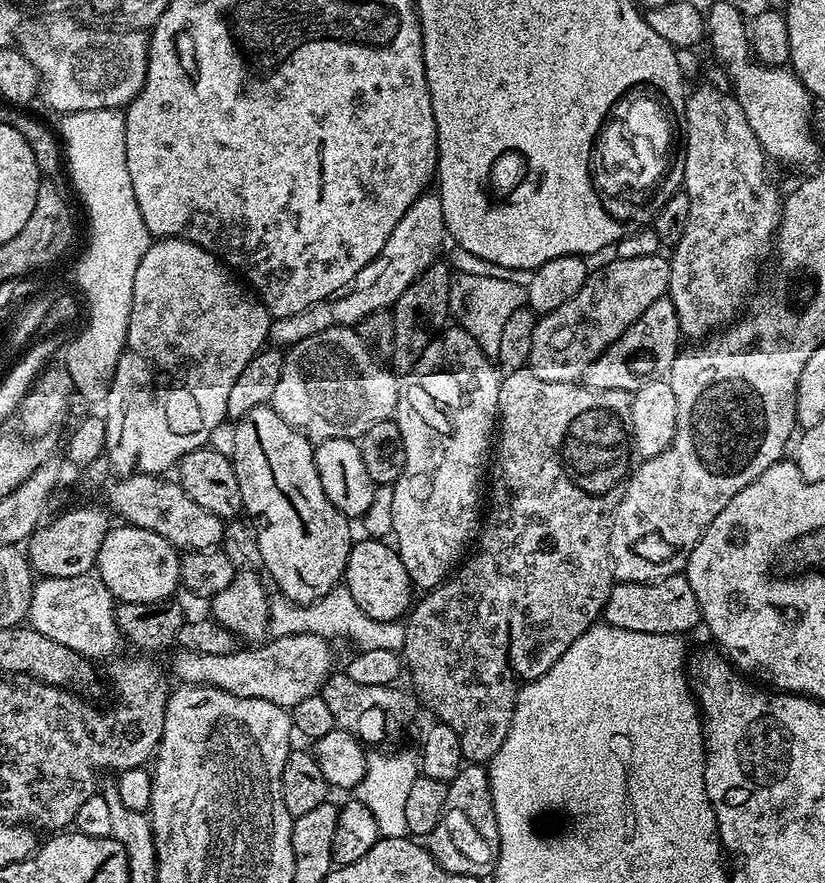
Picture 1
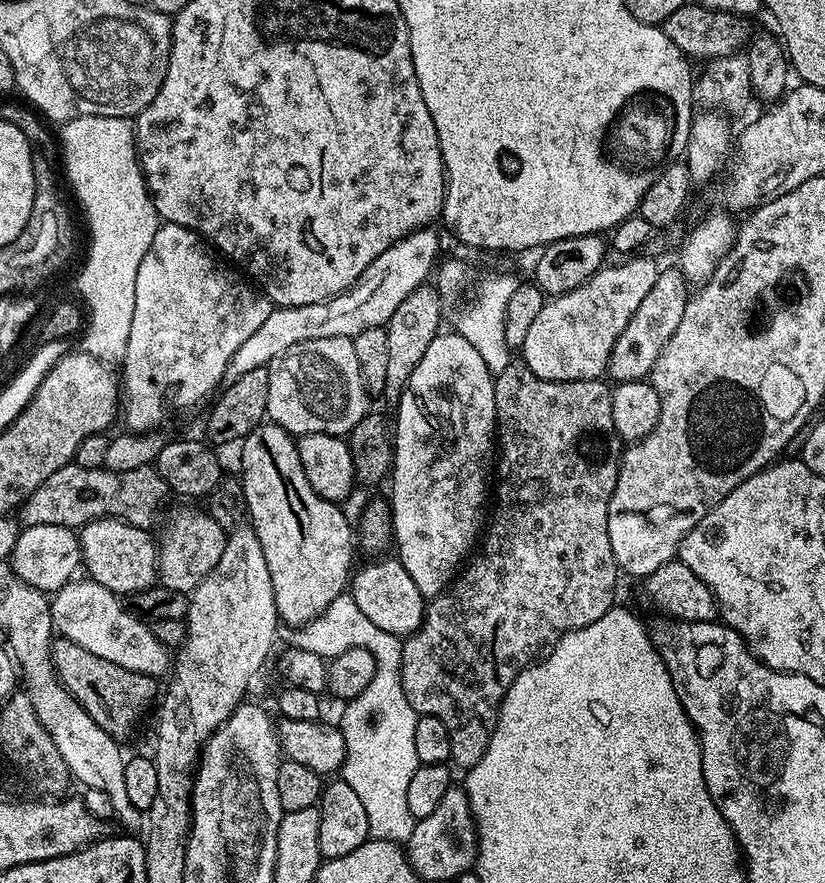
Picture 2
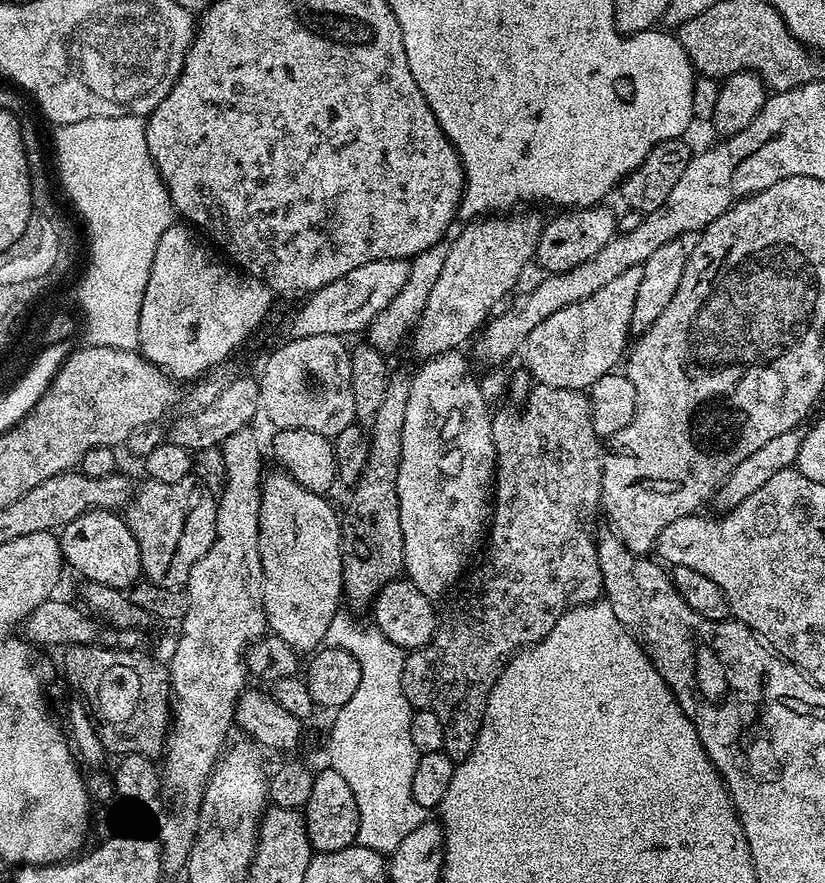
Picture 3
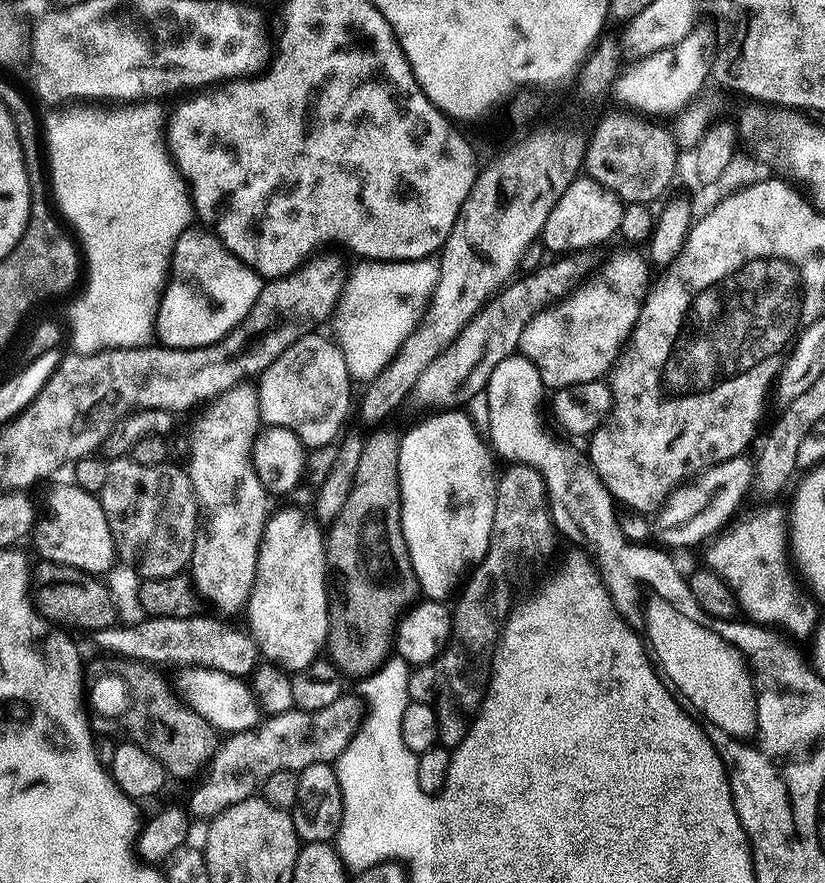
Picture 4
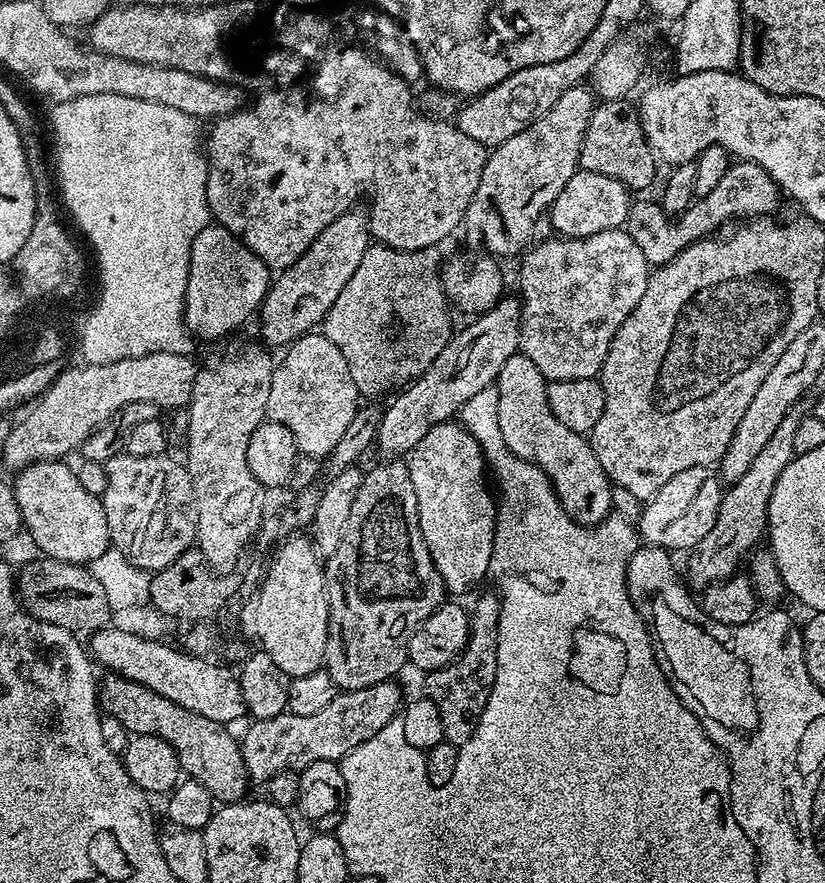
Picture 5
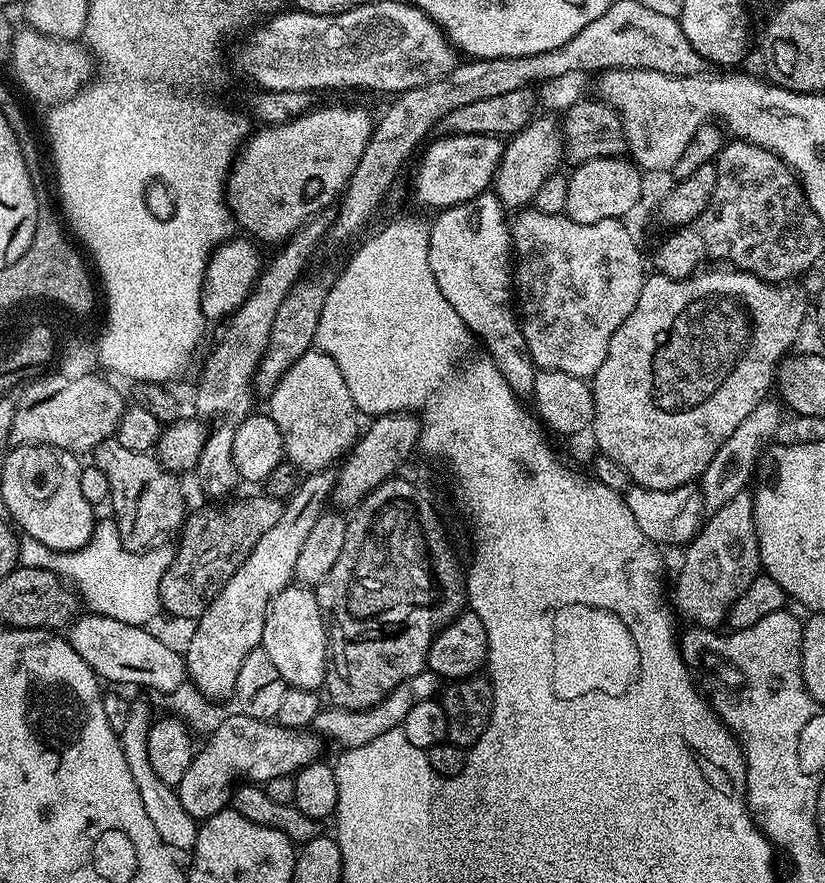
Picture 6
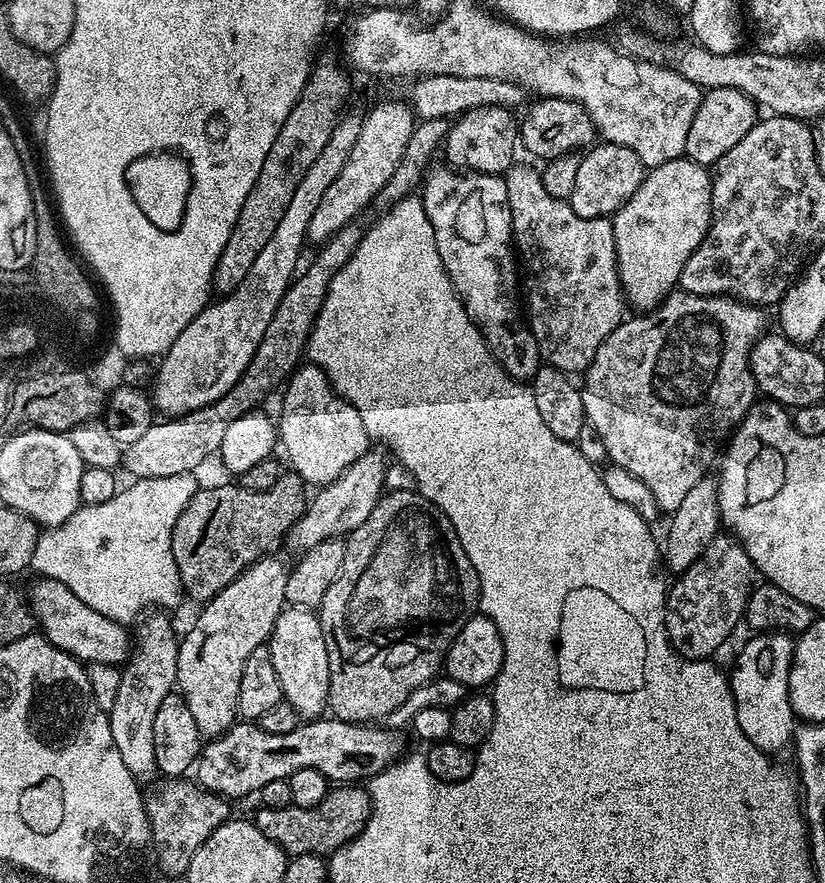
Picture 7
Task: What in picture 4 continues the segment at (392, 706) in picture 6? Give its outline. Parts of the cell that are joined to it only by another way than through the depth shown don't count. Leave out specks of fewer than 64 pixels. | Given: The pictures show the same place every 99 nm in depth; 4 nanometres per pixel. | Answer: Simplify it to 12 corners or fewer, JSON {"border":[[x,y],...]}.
{"border":[[357,697],[292,709],[229,735],[189,813],[209,820],[278,770],[335,763]]}

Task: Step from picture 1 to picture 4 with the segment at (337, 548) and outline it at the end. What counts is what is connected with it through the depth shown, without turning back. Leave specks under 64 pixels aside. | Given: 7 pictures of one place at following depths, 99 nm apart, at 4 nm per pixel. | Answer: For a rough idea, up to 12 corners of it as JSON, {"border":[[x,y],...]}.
{"border":[[280,508],[260,539],[247,631],[289,673],[328,642],[326,532]]}

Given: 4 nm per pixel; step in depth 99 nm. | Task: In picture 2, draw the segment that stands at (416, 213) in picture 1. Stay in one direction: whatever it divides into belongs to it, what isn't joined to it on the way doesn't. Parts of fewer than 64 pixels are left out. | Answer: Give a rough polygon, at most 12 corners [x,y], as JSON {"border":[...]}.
{"border":[[419,228],[350,288],[273,307],[224,384],[295,344],[385,327],[433,275],[440,236]]}

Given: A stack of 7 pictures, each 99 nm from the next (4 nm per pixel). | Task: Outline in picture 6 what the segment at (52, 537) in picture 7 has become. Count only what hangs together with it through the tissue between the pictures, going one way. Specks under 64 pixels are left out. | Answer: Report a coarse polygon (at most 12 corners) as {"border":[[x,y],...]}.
{"border":[[112,520],[57,552],[24,533],[21,567],[58,573],[99,616],[161,613],[171,547],[132,552]]}

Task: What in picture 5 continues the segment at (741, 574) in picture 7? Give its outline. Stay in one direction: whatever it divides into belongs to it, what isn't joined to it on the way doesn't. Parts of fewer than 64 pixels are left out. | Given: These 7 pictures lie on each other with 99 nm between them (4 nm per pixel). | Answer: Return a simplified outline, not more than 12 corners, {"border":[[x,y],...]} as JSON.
{"border":[[788,412],[725,491],[691,549],[693,589],[741,571],[768,531],[770,498],[796,455]]}

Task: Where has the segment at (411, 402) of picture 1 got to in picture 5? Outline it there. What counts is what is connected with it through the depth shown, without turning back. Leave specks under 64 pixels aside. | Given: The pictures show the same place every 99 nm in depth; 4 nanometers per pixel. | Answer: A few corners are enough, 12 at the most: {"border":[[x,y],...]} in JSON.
{"border":[[463,424],[407,457],[422,538],[449,593],[488,567],[498,504]]}

